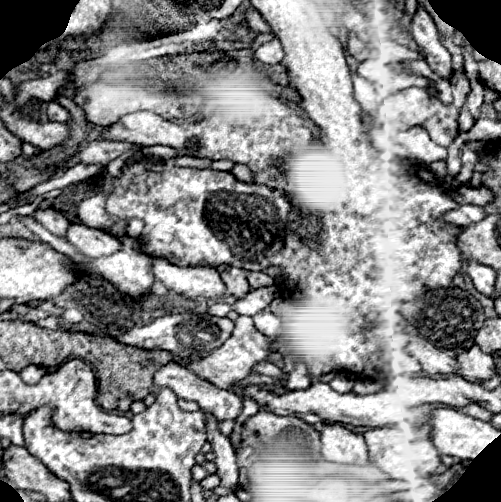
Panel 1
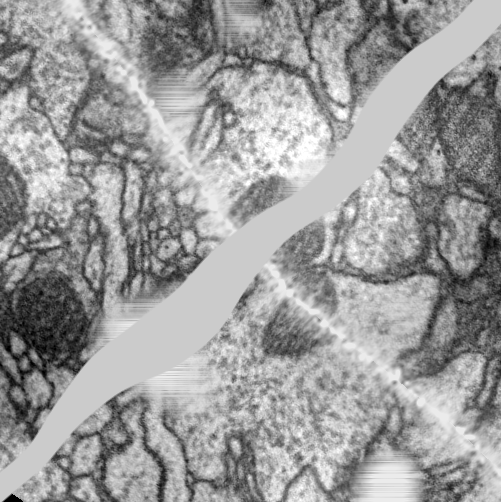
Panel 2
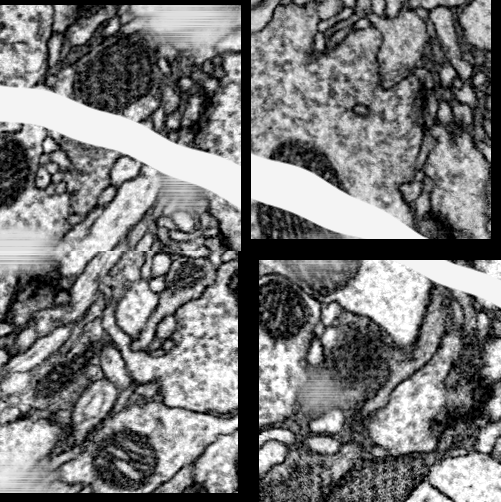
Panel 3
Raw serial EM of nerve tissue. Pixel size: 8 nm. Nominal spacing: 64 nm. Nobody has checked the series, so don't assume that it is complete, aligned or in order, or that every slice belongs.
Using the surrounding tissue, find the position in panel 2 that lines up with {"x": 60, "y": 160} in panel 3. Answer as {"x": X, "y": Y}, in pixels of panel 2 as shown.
{"x": 36, "y": 244}

